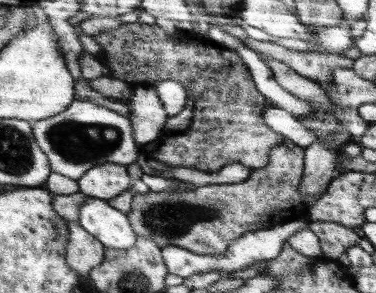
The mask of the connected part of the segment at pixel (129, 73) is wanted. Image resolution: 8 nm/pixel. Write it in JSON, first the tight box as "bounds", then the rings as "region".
{"bounds":[93,21,286,173],"region":[[[139,21],[136,23],[123,23],[120,27],[111,29],[111,30],[102,30],[101,32],[95,33],[93,35],[94,41],[100,45],[99,55],[97,56],[98,60],[102,62],[109,71],[109,77],[114,79],[120,79],[120,81],[124,81],[124,83],[133,85],[133,86],[143,86],[144,84],[149,87],[156,87],[157,83],[160,81],[164,81],[165,79],[171,79],[172,81],[177,81],[181,83],[187,89],[187,95],[191,95],[194,101],[194,110],[192,111],[192,123],[191,126],[186,128],[183,132],[178,133],[168,133],[167,135],[163,135],[157,138],[151,144],[143,144],[138,148],[139,155],[144,155],[150,159],[154,159],[156,161],[160,161],[160,163],[165,163],[170,166],[170,168],[174,167],[185,167],[185,168],[193,168],[198,169],[198,171],[206,171],[206,173],[214,173],[214,171],[220,171],[222,167],[226,164],[230,163],[242,163],[245,167],[250,167],[253,169],[260,169],[260,167],[266,167],[270,161],[270,153],[272,153],[272,149],[276,149],[276,145],[286,145],[286,138],[282,135],[278,135],[278,133],[272,131],[272,129],[268,128],[266,124],[264,124],[264,110],[268,109],[270,105],[274,105],[271,101],[264,97],[255,86],[253,82],[253,77],[251,73],[248,71],[246,64],[242,61],[242,58],[234,51],[228,48],[224,48],[217,43],[213,43],[209,39],[204,38],[196,38],[196,39],[187,39],[186,35],[181,35],[178,33],[178,36],[170,36],[170,38],[164,38],[164,30],[160,25],[154,23],[152,25],[148,25],[145,23],[140,23]]]}

